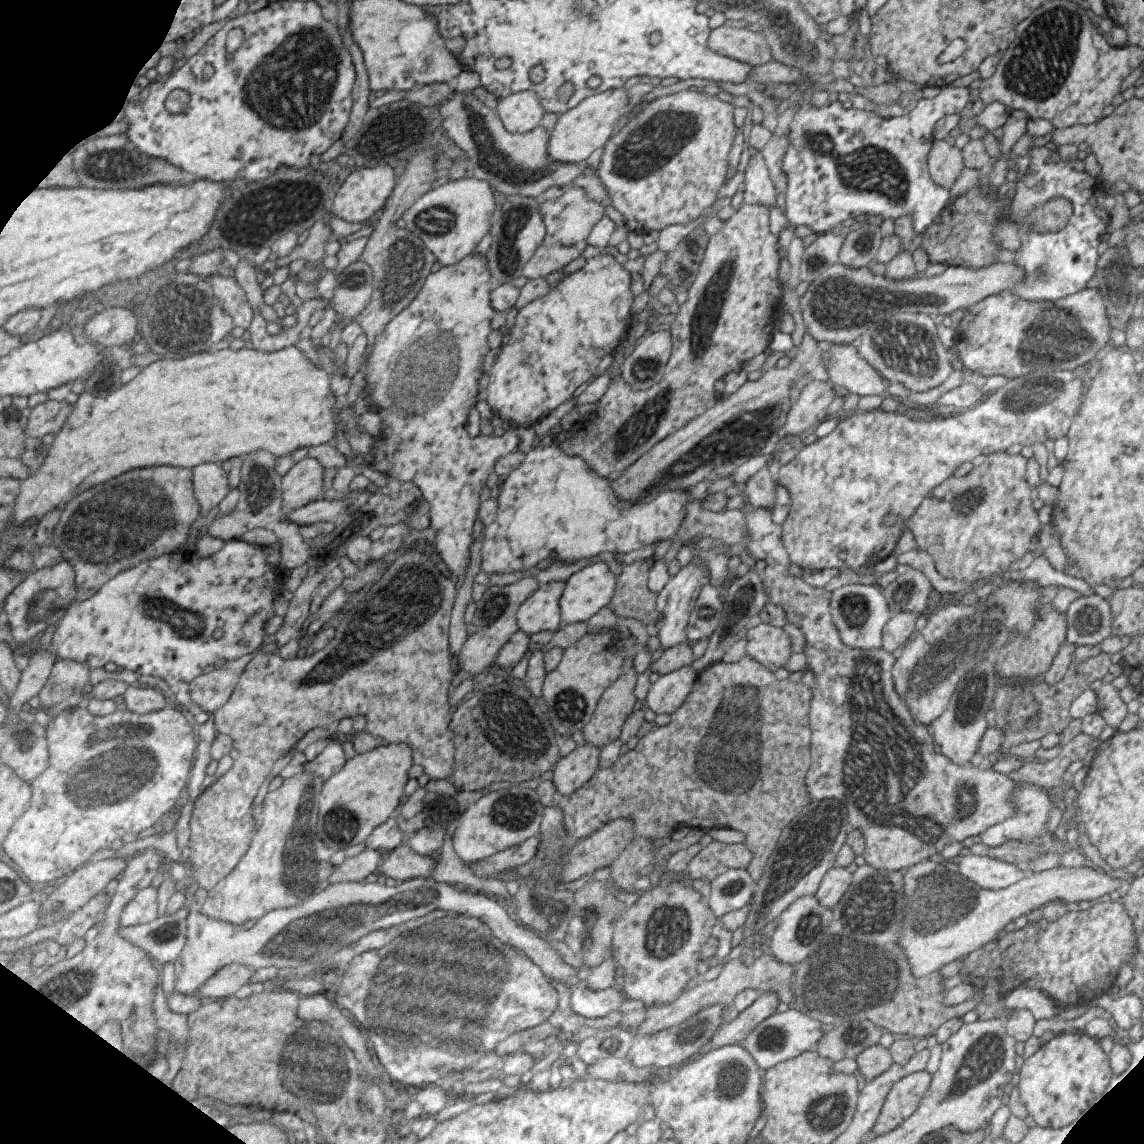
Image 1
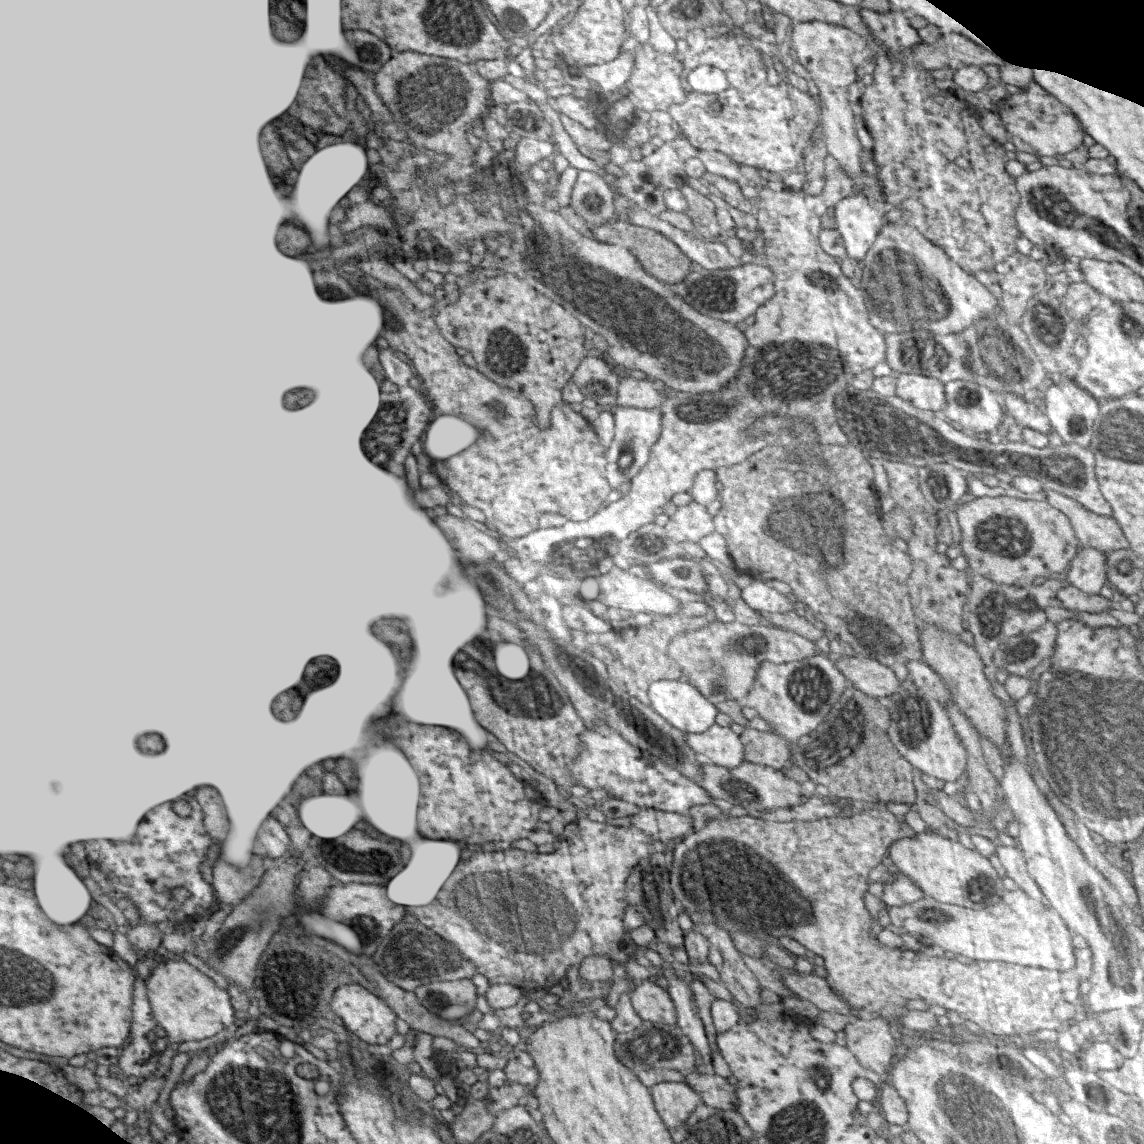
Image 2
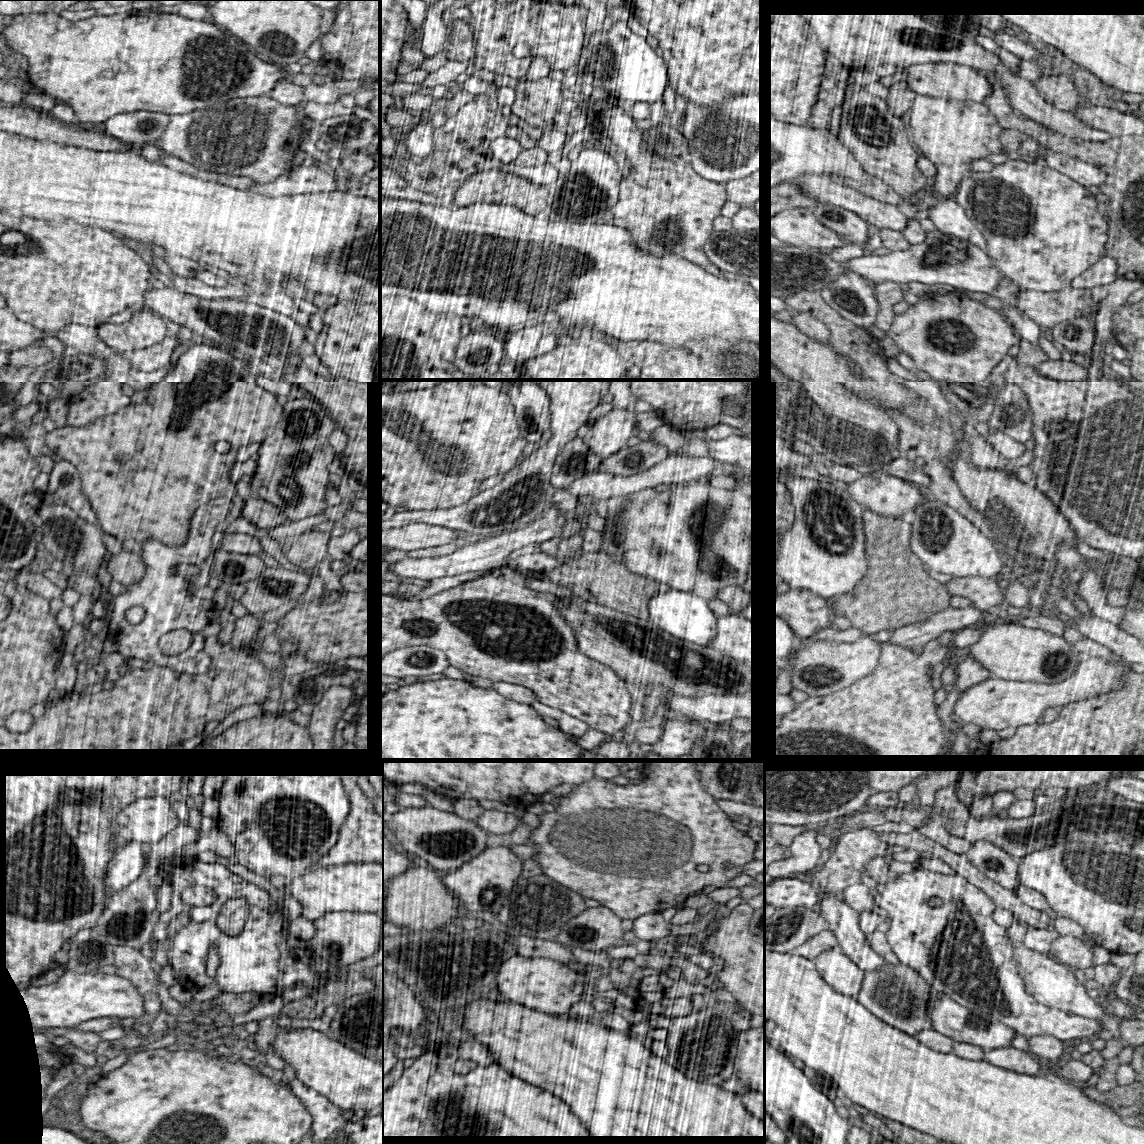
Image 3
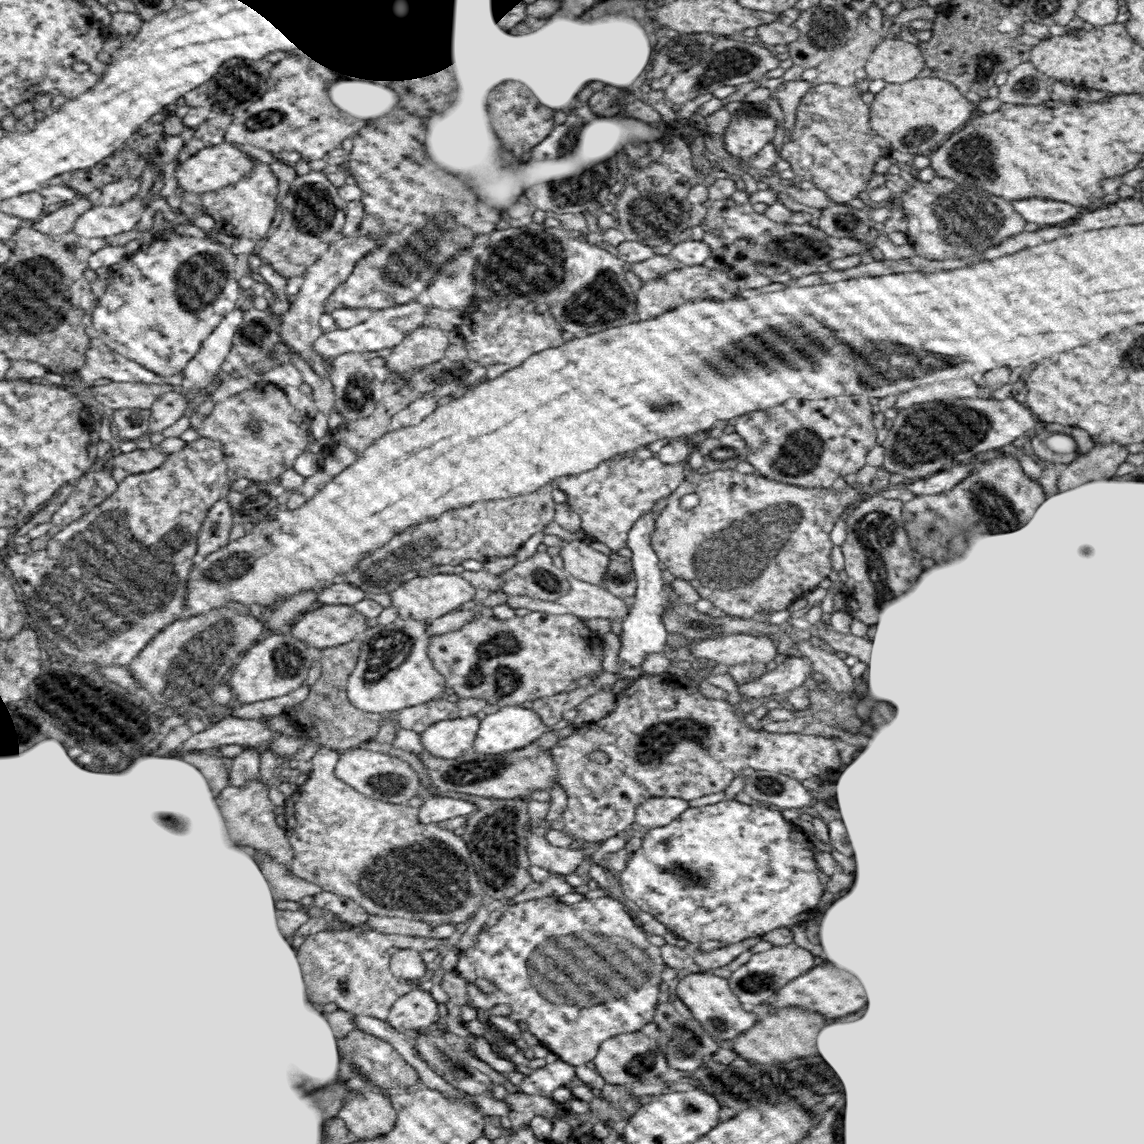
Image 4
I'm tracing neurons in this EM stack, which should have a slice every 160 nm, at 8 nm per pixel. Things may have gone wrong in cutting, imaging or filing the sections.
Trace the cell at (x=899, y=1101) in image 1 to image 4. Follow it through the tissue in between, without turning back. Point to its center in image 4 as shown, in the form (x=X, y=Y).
(x=221, y=166)

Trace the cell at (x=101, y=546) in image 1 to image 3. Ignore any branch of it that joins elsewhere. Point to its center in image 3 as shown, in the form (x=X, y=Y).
(x=897, y=996)

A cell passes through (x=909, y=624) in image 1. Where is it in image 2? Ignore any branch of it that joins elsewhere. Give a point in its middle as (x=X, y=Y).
(x=633, y=393)

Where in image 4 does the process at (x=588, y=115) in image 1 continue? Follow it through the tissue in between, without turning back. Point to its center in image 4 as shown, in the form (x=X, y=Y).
(x=832, y=990)

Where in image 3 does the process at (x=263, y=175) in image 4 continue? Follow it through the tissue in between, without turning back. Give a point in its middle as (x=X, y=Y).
(x=947, y=133)

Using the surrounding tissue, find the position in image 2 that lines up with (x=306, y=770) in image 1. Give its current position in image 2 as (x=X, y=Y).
(x=923, y=926)

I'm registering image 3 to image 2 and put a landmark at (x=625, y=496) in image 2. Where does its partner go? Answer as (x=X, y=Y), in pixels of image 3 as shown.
(x=540, y=429)

